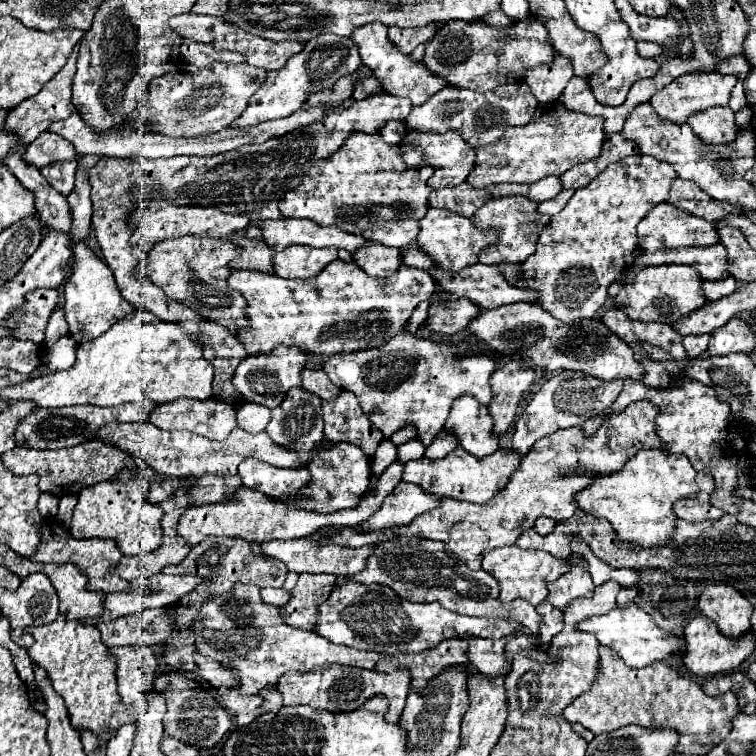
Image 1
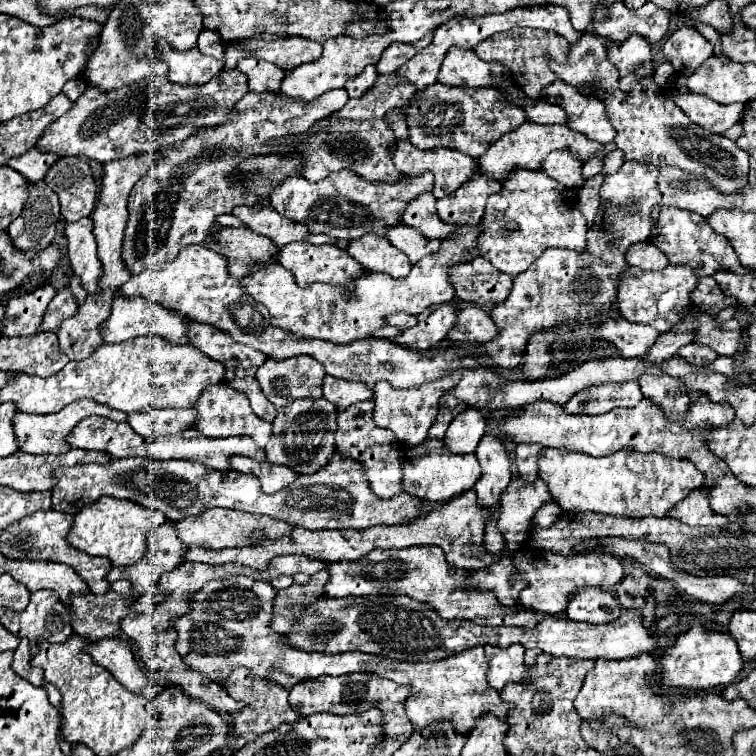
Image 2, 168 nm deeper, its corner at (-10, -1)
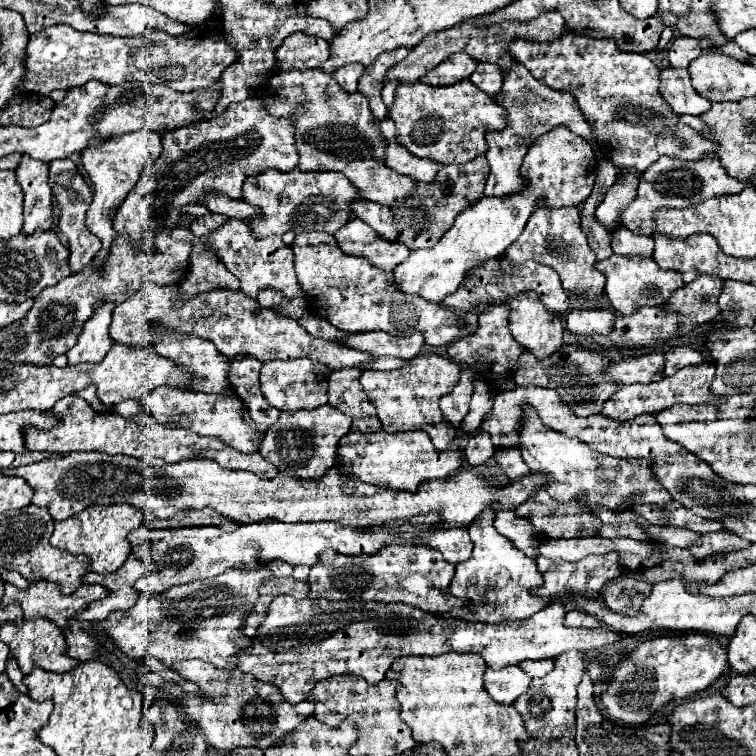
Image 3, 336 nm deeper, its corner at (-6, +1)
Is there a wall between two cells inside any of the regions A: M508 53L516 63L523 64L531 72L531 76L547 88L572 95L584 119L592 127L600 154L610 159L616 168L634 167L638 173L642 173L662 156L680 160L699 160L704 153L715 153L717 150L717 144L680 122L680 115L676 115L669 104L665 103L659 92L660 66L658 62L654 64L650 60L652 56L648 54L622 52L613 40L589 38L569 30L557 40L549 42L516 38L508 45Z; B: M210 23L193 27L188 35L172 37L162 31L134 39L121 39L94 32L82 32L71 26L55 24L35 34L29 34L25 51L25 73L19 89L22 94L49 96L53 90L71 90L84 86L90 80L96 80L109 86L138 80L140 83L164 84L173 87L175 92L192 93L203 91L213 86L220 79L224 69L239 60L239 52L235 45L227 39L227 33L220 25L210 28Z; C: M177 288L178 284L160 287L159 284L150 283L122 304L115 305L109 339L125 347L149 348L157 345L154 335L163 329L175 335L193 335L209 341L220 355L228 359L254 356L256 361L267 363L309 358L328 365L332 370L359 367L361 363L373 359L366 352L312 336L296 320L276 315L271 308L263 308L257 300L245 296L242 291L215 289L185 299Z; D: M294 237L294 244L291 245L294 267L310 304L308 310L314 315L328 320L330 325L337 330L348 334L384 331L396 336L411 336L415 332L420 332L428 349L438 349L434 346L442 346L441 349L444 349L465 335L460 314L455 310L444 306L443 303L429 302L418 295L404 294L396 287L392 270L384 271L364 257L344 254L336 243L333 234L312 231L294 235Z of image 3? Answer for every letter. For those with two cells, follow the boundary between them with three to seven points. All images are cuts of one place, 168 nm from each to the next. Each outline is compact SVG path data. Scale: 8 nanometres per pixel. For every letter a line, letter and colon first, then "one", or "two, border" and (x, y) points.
A: one
B: one
C: one
D: one

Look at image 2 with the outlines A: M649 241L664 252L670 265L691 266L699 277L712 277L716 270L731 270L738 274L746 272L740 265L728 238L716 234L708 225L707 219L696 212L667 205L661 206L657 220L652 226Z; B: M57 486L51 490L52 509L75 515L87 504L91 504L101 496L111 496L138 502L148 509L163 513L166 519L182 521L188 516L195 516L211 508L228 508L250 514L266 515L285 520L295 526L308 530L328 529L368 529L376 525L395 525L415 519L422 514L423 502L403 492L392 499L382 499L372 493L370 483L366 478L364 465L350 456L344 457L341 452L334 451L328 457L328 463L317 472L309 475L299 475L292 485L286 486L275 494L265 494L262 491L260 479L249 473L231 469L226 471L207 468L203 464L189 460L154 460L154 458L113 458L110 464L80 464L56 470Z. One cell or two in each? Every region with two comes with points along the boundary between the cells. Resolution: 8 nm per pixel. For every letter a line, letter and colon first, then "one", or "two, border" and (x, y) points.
A: one
B: one

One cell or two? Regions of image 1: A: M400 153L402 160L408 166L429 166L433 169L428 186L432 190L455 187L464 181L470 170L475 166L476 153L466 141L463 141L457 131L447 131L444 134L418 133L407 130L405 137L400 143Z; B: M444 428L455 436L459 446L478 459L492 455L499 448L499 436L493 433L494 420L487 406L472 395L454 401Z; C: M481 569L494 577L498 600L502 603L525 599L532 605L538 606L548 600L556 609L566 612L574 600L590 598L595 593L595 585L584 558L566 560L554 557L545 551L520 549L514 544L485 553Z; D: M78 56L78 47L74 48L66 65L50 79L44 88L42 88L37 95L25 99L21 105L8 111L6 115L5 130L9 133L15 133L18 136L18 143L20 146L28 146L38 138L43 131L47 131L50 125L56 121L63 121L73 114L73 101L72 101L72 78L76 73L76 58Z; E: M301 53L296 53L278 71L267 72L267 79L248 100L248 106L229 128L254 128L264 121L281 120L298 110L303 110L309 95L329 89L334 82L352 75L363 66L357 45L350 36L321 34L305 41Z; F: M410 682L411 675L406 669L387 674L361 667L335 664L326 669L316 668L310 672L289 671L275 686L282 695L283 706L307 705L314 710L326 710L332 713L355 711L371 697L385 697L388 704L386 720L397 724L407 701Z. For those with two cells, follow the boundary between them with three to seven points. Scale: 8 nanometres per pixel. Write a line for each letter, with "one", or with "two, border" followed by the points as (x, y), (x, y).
A: one
B: one
C: two, border (568, 560), (568, 570), (547, 585), (547, 599)
D: one
E: one
F: one

